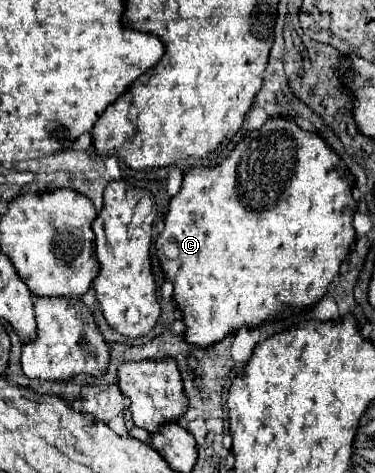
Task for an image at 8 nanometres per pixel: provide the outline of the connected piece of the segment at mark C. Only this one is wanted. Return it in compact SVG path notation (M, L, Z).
M272 117L268 119L260 129L252 131L244 141L240 141L228 155L228 159L206 165L206 167L192 167L184 173L182 189L170 199L170 209L164 219L164 231L156 239L158 259L168 279L174 281L174 301L184 313L184 325L186 325L186 341L194 343L198 347L208 347L210 343L216 343L224 339L228 333L236 333L240 327L252 327L260 325L268 317L276 315L284 307L304 307L314 305L320 301L320 297L326 293L326 287L330 281L338 275L340 263L346 259L346 255L352 249L352 243L356 241L356 231L352 227L352 217L356 213L356 199L352 197L352 185L350 181L344 181L344 163L342 157L322 139L318 133L300 129L294 119L290 117Z

